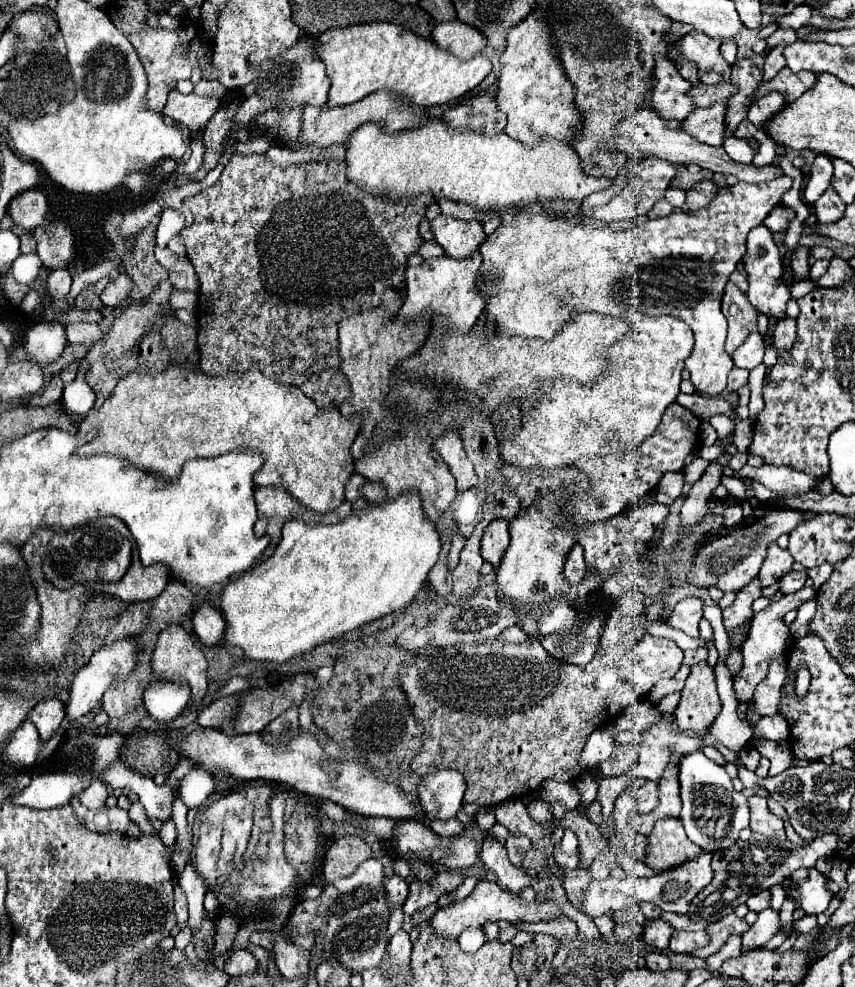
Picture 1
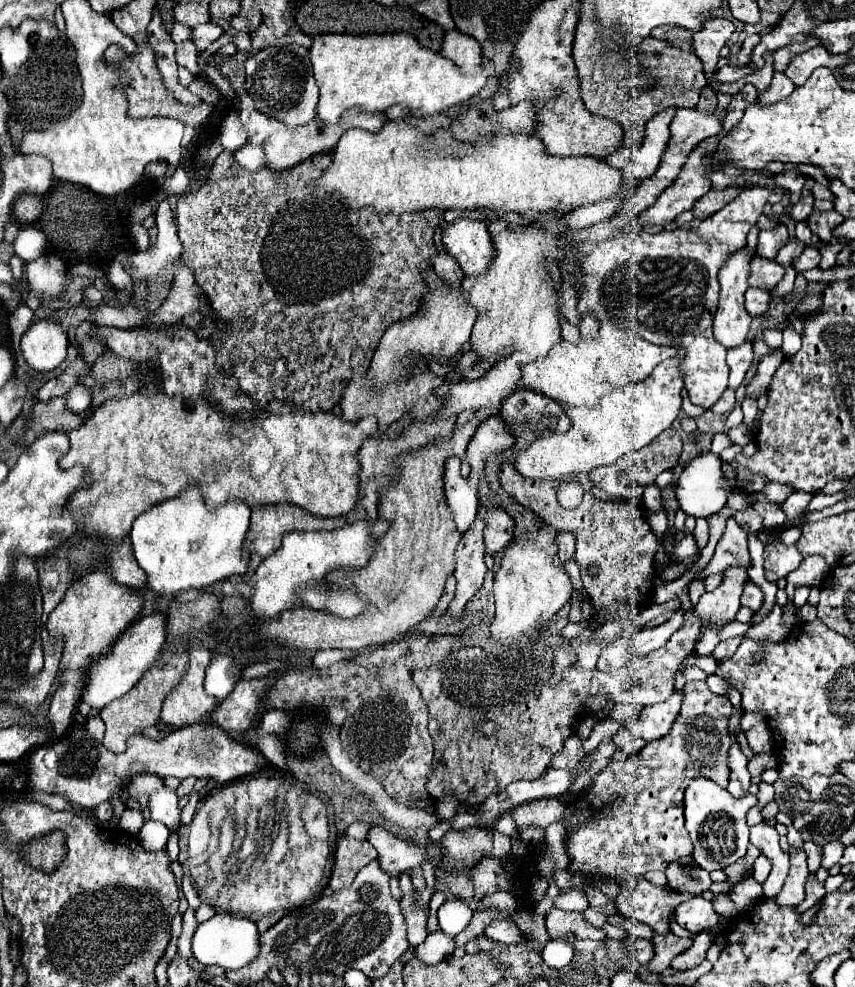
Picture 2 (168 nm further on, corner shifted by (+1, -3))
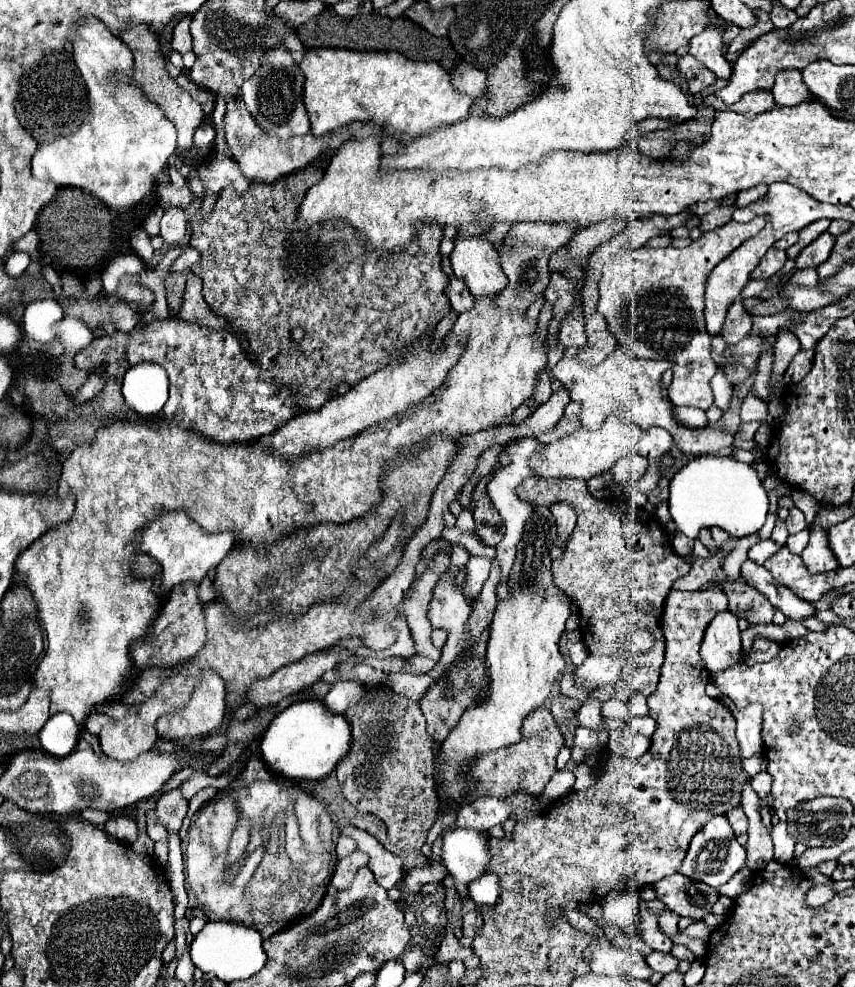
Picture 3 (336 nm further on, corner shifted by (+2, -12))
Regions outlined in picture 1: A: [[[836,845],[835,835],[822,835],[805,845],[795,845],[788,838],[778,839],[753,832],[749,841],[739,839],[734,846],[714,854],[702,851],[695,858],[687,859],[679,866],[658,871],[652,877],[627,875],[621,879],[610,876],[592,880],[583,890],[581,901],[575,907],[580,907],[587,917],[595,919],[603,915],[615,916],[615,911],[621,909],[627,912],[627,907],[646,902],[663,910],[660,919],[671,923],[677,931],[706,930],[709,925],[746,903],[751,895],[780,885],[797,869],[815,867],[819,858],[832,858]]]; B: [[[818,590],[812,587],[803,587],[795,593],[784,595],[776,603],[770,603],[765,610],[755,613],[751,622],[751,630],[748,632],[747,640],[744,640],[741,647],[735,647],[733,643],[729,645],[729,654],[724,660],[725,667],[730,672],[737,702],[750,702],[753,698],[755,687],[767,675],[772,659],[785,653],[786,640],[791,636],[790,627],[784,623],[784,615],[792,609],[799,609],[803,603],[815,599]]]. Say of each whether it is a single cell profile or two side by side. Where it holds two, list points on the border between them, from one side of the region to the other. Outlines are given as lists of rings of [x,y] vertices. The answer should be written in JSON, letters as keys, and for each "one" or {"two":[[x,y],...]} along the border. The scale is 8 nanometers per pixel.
{"A":{"two":[[712,854],[709,864],[713,875],[708,884],[690,901],[684,912],[664,912]]},"B":{"two":[[742,646],[742,666],[733,678]]}}

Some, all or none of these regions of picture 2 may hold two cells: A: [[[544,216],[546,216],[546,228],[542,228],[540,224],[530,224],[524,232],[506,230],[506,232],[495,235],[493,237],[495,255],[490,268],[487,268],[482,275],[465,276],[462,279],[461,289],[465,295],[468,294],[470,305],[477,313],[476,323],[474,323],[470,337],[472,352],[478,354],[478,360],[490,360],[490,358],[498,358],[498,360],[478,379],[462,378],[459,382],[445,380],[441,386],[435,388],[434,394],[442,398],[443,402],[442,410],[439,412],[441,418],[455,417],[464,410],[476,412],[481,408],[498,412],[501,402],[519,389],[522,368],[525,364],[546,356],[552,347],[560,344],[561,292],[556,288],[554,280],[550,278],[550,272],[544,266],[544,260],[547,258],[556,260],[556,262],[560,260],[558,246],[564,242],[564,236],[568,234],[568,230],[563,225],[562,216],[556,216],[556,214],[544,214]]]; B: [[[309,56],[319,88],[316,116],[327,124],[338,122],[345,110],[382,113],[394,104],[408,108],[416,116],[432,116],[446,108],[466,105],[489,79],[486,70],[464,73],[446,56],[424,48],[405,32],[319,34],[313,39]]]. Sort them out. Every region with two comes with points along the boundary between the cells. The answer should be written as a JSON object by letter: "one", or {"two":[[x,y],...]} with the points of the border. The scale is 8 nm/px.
{"A":"one","B":"one"}

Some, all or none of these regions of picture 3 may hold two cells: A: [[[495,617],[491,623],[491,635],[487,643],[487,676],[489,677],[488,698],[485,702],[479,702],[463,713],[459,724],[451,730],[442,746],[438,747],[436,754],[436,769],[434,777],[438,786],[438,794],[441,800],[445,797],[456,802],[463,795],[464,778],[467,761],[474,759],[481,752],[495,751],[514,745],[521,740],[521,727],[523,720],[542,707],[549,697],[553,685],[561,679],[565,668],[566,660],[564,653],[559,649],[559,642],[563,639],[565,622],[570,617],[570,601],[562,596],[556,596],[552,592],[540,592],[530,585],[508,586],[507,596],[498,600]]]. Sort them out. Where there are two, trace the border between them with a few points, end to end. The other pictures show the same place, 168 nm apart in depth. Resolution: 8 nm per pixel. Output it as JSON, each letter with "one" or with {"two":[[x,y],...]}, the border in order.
{"A":"one"}

